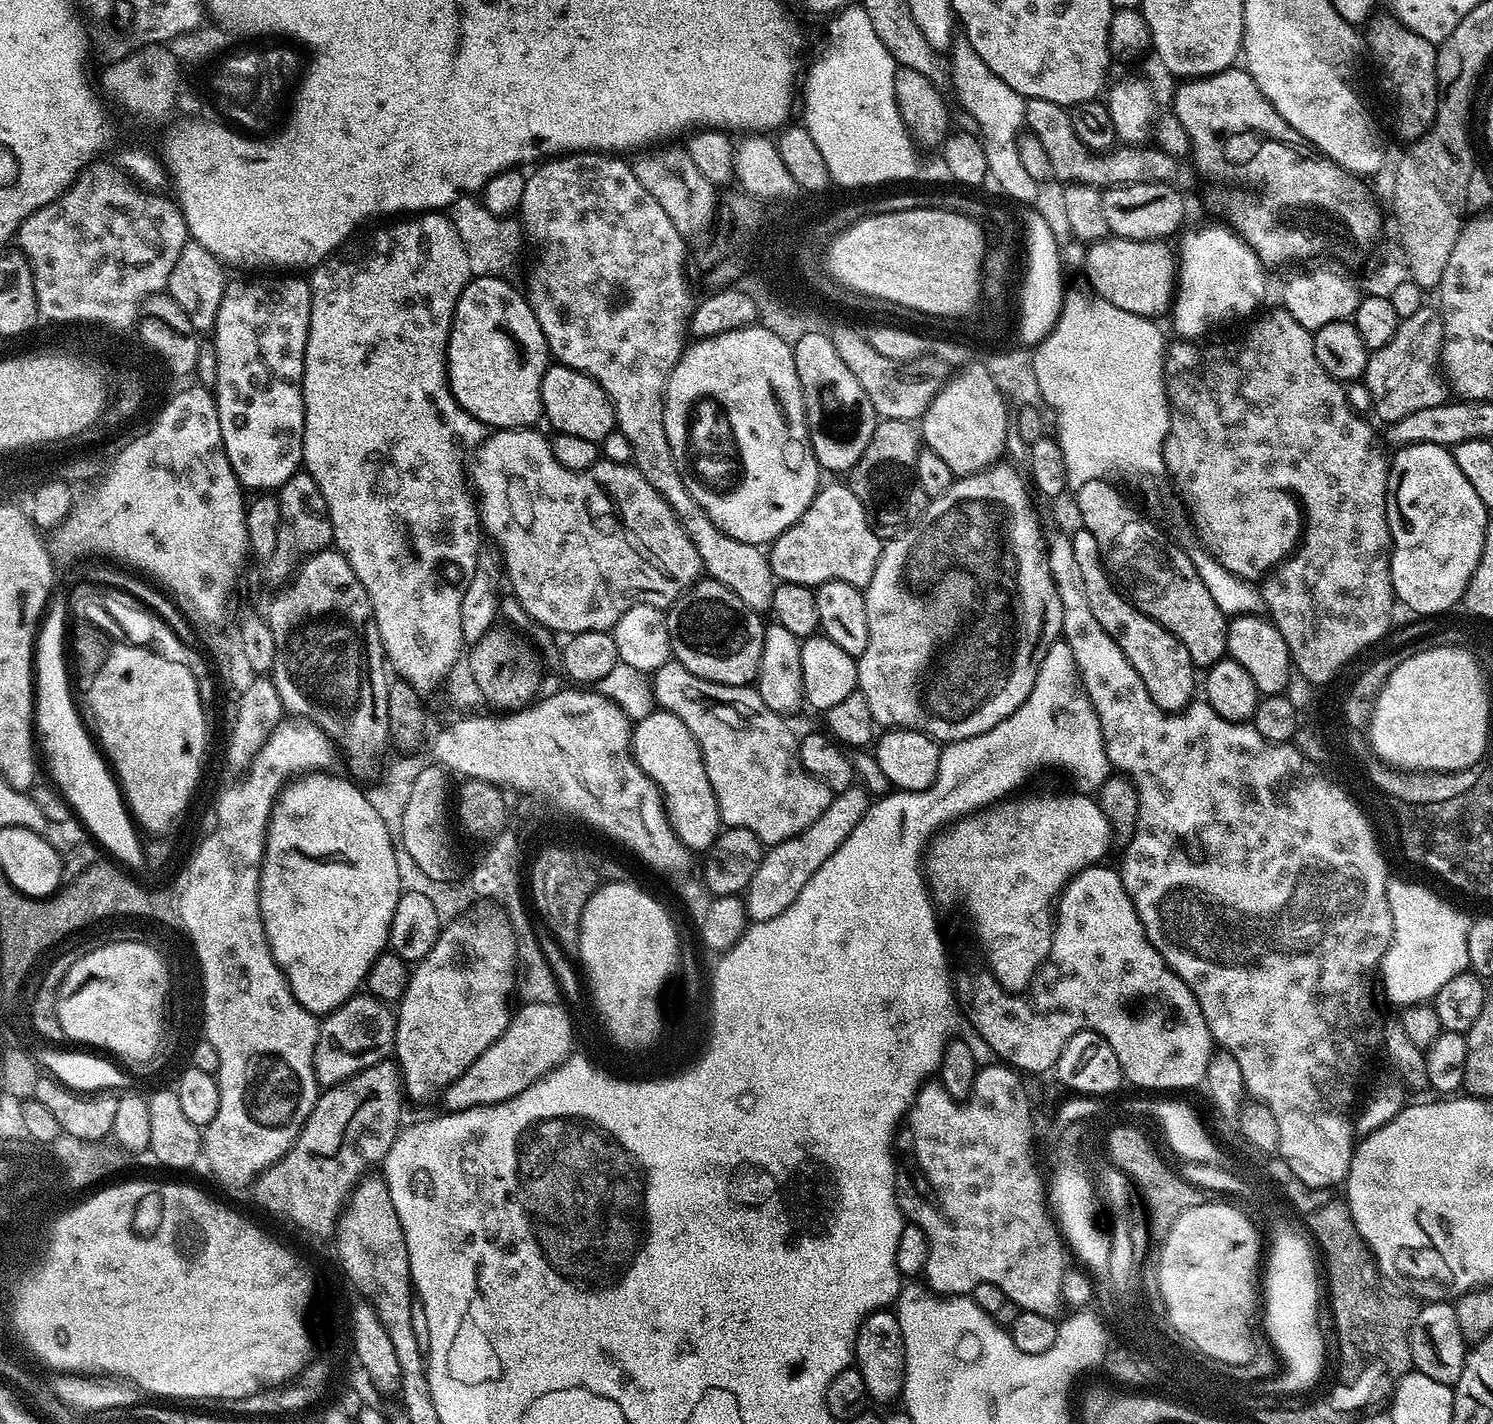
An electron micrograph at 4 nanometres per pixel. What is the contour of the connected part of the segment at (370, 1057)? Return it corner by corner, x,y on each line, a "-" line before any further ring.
357,994
351,996
341,1008
335,1008
319,1021
320,1033
316,1043
316,1083
331,1086
348,1080
354,1074
375,1064
383,1064
393,1055
396,1046
396,1018
393,1009
374,996

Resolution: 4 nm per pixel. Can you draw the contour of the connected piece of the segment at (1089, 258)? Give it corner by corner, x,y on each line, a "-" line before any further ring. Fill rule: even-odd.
1121,236
1099,239
1087,245
1088,253
1084,256
1084,272
1088,275
1091,291
1101,296
1106,302
1118,306
1118,310
1130,310
1130,314
1160,318
1169,311
1174,299
1174,277
1178,268
1174,263
1174,252
1167,243
1159,240
1127,240

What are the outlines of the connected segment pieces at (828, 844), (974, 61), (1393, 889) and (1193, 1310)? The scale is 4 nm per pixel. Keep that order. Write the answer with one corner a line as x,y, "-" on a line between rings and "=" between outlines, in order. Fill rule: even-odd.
859,786
837,792
818,822
786,842
771,845
761,855
758,870
746,889
749,921
769,920
785,912
798,898
802,886
806,886
812,875
826,862
826,858
830,858
830,854
834,854
834,850
838,850
842,842
846,842
850,830
854,830
854,826
862,822
869,803
870,797
=
961,46
955,49
956,57
951,57
952,84
960,91
960,102
965,110
976,119
979,135
986,150
986,162
988,163
988,175
1012,200
1032,200
1036,196
1038,183
1029,175
1029,171
1022,166
1019,157
1018,137
1021,135
1024,123
1025,97
1019,96
1002,78
998,78
978,58
973,48
=
1389,879
1386,898
1392,915
1392,941
1378,965
1384,992
1396,1004
1420,1004
1423,1000
1431,1001
1438,994
1438,990
1442,990
1442,986
1450,982
1450,978
1469,971
1466,950
1469,917
1456,915
1439,900
1433,899
1433,896
1409,883
1395,883
=
1205,1202
1186,1210
1159,1245
1160,1265
1154,1268
1169,1322
1179,1326
1200,1350
1212,1352
1212,1357
1226,1364
1250,1362
1254,1355
1251,1320
1258,1312
1258,1269
1262,1264
1261,1233
1232,1204

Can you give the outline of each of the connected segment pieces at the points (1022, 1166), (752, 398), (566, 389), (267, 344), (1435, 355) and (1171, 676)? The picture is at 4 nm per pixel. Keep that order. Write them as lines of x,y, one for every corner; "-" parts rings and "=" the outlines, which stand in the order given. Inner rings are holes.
1003,1062
992,1063
996,1064
988,1064
985,1068
983,1065
977,1071
974,1086
965,1100
951,1096
939,1082
933,1082
933,1084
931,1084
932,1082
925,1082
921,1084
920,1091
916,1093
916,1098
912,1101
912,1106
908,1109
906,1117
906,1128
908,1124
909,1130
912,1131
912,1156
916,1159
916,1165
913,1166
912,1172
908,1172
908,1168
903,1162
897,1163
896,1201
905,1217
926,1234
928,1257
926,1258
926,1266
922,1276
923,1279
928,1279
928,1282
926,1281
927,1287
936,1296
940,1298
968,1296
974,1290
974,1286
978,1286
978,1282
994,1282
994,1286
1001,1288
1005,1297
1011,1303
1013,1300
1017,1304
1015,1306
1017,1309
1055,1317
1057,1315
1056,1311
1062,1308
1061,1296
1063,1274
1066,1271
1066,1264
1064,1264
1066,1243
1064,1237
1060,1234
1053,1213
1050,1211
1049,1201
1046,1199
1045,1177
1043,1175
1040,1177
1040,1172
1036,1169
1035,1162
1032,1161
1034,1143
1028,1136
1028,1111
1027,1105
1024,1104
1023,1096
1026,1089
1025,1081
1024,1083
1020,1081
1022,1076
1017,1069
-
924,1187
928,1187
929,1194
936,1200
928,1200
927,1194
924,1193
=
753,326
750,328
736,328
732,332
723,332
717,336
705,336
689,343
680,361
674,366
674,370
668,379
668,391
664,398
664,425
666,426
666,438
670,442
670,450
676,459
676,465
680,468
682,478
686,482
686,490
694,494
698,506
706,510
706,514
721,528
730,538
738,538
738,542
771,545
773,540
785,532
810,506
810,502
821,487
822,469
812,452
812,444
808,441
808,420
804,416
804,395
798,382
798,374
792,357
792,344
783,340
770,330
=
549,363
542,378
540,397
544,407
543,415
546,420
548,416
557,433
578,434
578,438
602,442
617,427
616,405
602,390
600,383
592,380
585,372
579,372
565,364
=
256,274
253,280
227,281
227,288
222,294
221,305
218,306
216,325
214,327
214,347
217,354
217,384
214,389
216,409
218,410
218,426
222,426
222,442
226,450
226,458
230,458
230,466
238,478
240,487
245,490
279,490
295,472
301,471
304,451
304,399
302,398
302,378
304,377
304,355
308,341
310,326
310,306
312,305
312,290
307,279
299,280
296,274
=
1426,304
1417,313
1400,321
1395,337
1386,346
1369,353
1364,383
1383,423
1401,420
1415,410
1440,405
1449,399
1450,388
1442,371
1443,346
1443,315
1437,307
=
1083,526
1077,527
1077,532
1071,533
1074,554
1078,557
1078,566
1082,570
1082,578
1086,581
1086,598
1090,598
1090,610
1094,610
1094,618
1102,622
1102,630
1118,642
1122,654
1138,670
1142,682
1146,682
1146,690
1150,698
1163,712
1183,712
1189,704
1193,703
1195,694
1198,692
1198,669
1192,663
1190,654
1174,634
1170,634
1158,622
1154,622
1146,614
1136,609
1131,600
1125,598
1114,587
1113,581
1103,564
1100,563
1100,551
1098,542
1090,530

